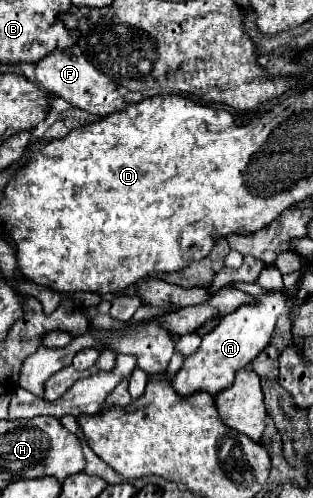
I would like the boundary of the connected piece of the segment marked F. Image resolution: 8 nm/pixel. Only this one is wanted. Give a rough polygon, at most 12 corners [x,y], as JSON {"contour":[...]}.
{"contour":[[78,46],[36,62],[36,84],[96,116],[126,108]]}

